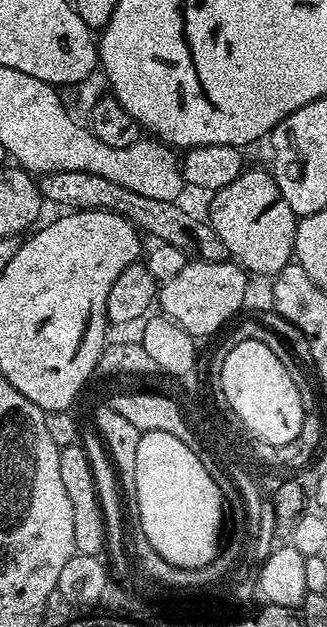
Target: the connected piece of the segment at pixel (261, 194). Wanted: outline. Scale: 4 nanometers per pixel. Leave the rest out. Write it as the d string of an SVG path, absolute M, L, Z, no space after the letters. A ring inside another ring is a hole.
M245 169L244 173L230 180L230 184L215 191L211 198L207 221L228 247L231 261L243 266L249 275L274 276L293 261L298 216L290 204L286 204L286 196L282 196L278 184L267 169Z

